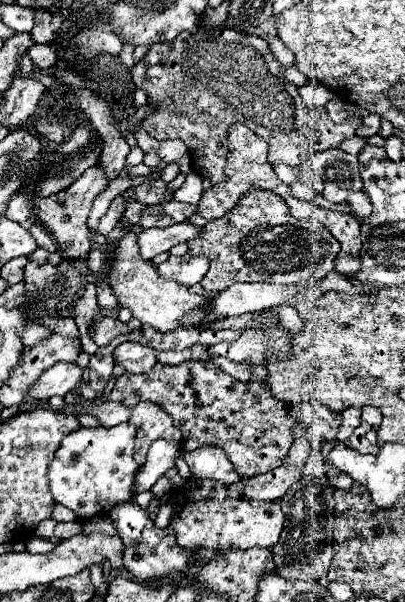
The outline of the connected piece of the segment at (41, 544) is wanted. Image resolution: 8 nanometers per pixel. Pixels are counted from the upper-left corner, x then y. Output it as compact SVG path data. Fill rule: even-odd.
M39 536L29 538L25 542L25 546L27 546L27 552L31 552L31 554L47 554L47 552L51 552L55 548L55 544L51 544L49 540L39 538Z

